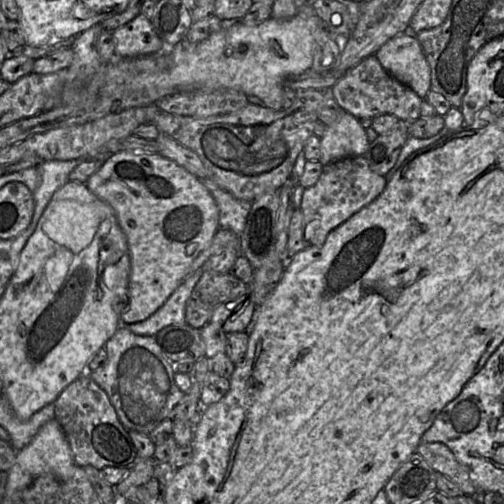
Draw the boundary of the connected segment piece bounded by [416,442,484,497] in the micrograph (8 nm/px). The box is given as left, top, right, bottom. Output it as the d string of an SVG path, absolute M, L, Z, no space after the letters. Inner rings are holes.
M421 442L416 452L436 471L453 481L463 492L463 495L476 497L483 495L473 480L470 472L454 456L452 451L440 442Z

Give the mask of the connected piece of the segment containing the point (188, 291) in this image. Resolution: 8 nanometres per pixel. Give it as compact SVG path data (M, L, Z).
M200 267L189 275L169 296L166 302L146 320L126 324L121 322L119 328L127 328L141 336L155 336L160 330L170 325L184 325L186 303L203 274Z

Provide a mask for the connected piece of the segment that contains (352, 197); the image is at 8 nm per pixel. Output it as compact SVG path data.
M364 156L346 157L323 166L318 181L304 189L300 210L303 232L309 246L322 246L328 234L377 198L387 184L387 178L371 170Z

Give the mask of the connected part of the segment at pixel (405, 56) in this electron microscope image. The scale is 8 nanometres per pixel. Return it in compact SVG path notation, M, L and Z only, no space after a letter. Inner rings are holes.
M399 34L374 55L388 73L425 99L431 86L430 67L416 37Z

